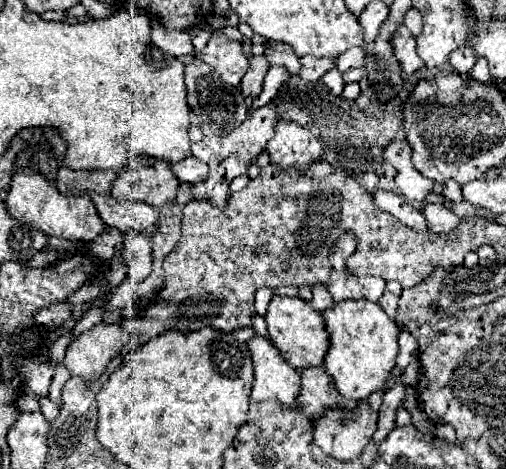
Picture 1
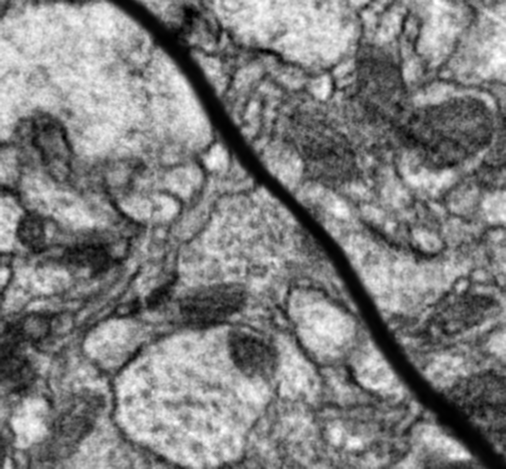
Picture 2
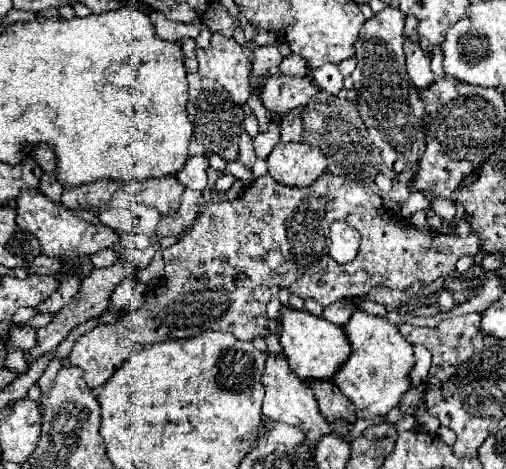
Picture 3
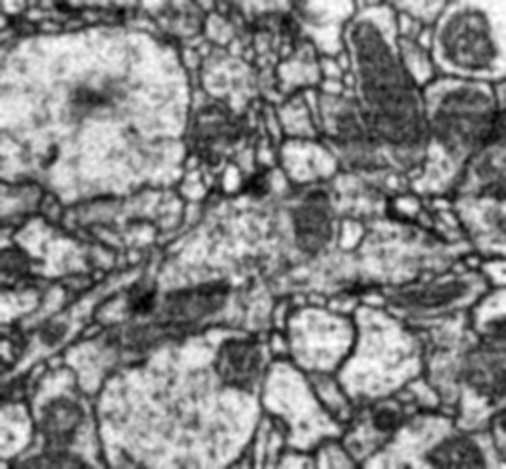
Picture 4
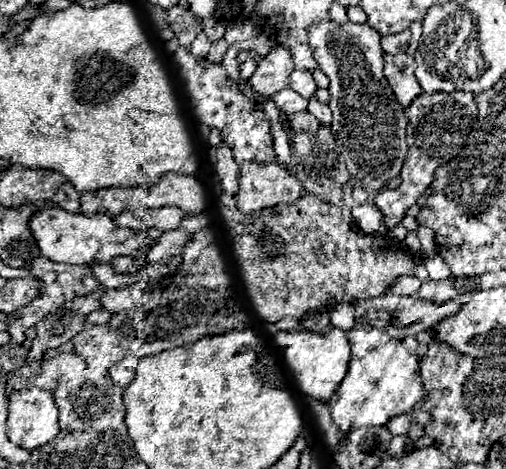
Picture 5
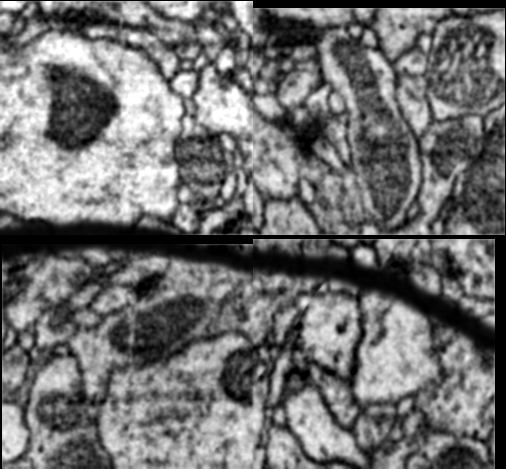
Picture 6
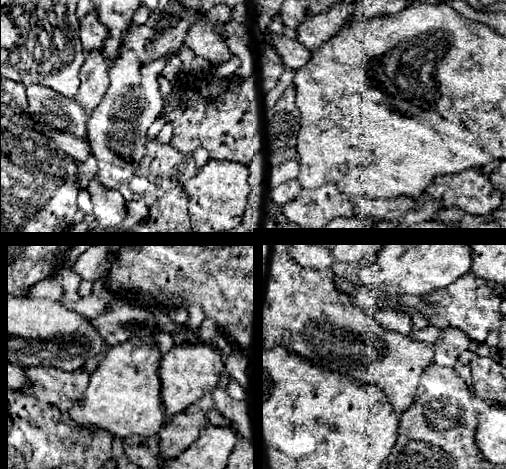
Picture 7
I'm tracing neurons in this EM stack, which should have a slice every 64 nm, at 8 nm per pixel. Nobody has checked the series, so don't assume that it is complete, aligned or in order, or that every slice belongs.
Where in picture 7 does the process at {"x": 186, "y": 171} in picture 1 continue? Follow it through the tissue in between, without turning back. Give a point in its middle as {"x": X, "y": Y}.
{"x": 280, "y": 196}

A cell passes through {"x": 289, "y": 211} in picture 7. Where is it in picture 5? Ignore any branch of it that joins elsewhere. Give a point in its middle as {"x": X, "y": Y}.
{"x": 178, "y": 191}

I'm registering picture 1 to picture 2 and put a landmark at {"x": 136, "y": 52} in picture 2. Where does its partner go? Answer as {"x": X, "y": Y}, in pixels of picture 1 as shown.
{"x": 125, "y": 68}

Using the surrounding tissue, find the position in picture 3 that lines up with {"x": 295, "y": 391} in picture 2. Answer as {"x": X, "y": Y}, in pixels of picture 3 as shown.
{"x": 281, "y": 404}

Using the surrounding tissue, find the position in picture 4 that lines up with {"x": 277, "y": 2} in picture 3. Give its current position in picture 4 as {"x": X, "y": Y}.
{"x": 271, "y": 14}

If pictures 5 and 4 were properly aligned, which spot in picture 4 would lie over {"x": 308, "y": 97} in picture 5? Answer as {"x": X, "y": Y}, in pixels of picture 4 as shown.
{"x": 336, "y": 81}

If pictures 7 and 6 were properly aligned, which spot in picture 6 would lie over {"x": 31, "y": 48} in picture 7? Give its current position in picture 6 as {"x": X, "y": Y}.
{"x": 474, "y": 78}

